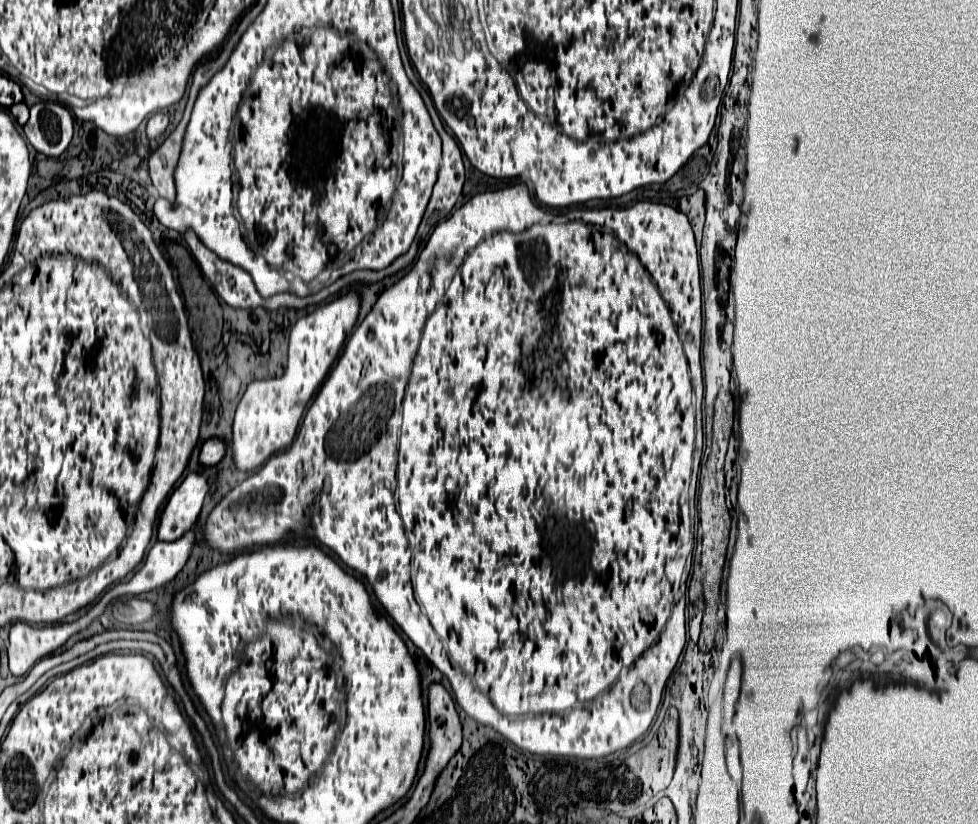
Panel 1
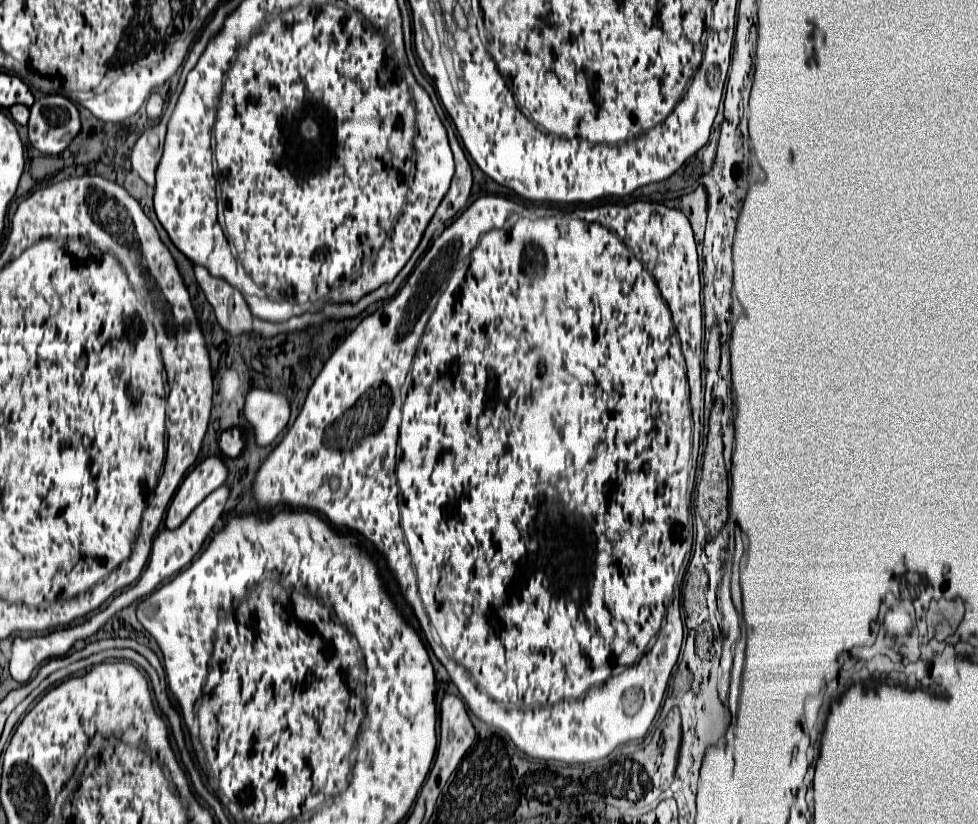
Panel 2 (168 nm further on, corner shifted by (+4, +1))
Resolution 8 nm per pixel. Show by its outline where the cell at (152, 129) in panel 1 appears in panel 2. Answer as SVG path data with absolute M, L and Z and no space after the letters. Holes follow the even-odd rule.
M151 93L149 101L147 101L149 119L157 119L161 115L161 109L163 109L163 97L159 93Z

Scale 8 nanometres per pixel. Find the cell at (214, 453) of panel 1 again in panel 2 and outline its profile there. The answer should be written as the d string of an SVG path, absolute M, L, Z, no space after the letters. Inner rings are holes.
M233 427L233 429L227 429L221 433L221 439L219 439L219 447L221 447L221 453L227 455L227 457L239 457L241 451L245 449L245 435L243 435L243 427Z

